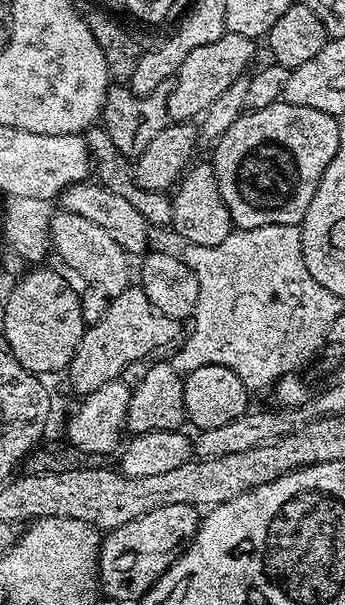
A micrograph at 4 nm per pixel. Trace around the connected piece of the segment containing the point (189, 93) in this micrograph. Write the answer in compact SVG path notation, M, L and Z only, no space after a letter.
M227 32L220 40L212 44L204 44L204 48L192 48L192 52L188 52L184 64L180 64L177 75L173 79L166 105L167 115L174 122L186 122L205 114L206 109L237 78L247 73L246 65L254 58L254 46L256 46L255 39Z

